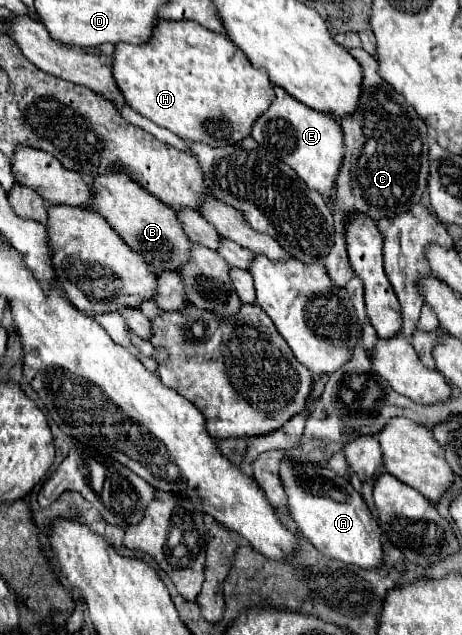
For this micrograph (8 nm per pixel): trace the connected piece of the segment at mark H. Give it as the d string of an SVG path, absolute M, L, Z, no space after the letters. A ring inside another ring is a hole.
M159 21L149 43L119 43L113 55L113 77L131 109L159 127L173 131L187 141L203 141L211 147L227 147L251 133L253 123L273 101L273 83L265 71L255 69L247 55L227 37L213 33L193 21Z

